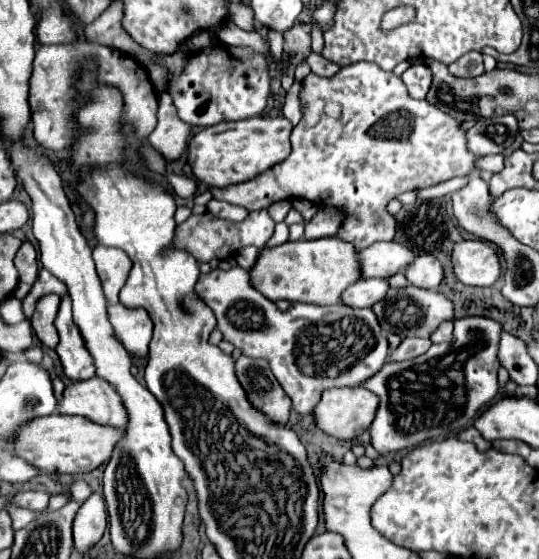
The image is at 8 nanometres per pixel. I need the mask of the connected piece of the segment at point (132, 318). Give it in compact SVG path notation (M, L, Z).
M116 303L108 305L108 317L126 351L136 359L144 359L152 339L150 315L144 309L128 309L122 303Z

